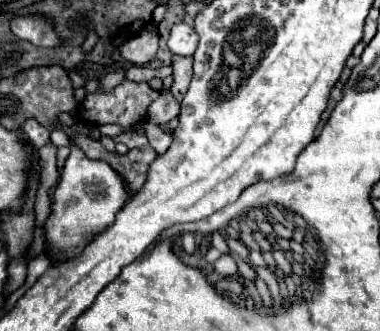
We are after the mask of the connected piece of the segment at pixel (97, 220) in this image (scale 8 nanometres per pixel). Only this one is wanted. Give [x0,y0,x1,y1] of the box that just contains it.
[44,143,130,259]

